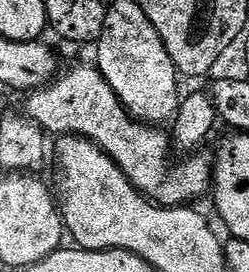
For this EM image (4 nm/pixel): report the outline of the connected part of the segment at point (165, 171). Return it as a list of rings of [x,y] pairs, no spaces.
[[[93,63],[78,64],[75,68],[70,68],[61,73],[57,78],[50,81],[45,88],[39,88],[27,95],[25,115],[29,116],[34,123],[44,129],[47,133],[59,136],[82,136],[86,140],[91,140],[132,182],[132,186],[137,192],[149,198],[155,205],[163,208],[181,208],[189,205],[190,200],[198,200],[202,195],[209,193],[212,188],[212,160],[208,155],[190,154],[179,162],[175,168],[170,168],[170,156],[172,157],[172,140],[169,135],[162,133],[161,127],[153,124],[143,124],[141,120],[135,120],[130,115],[130,111],[116,98],[112,86],[102,76],[102,71]]]

